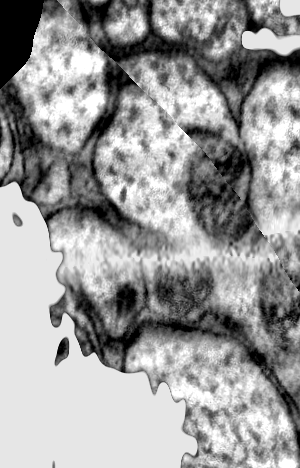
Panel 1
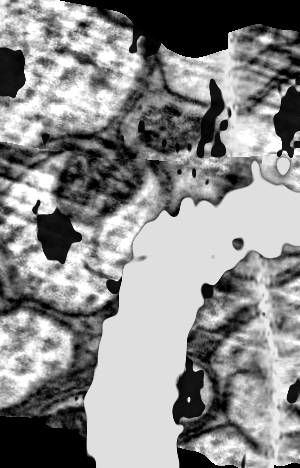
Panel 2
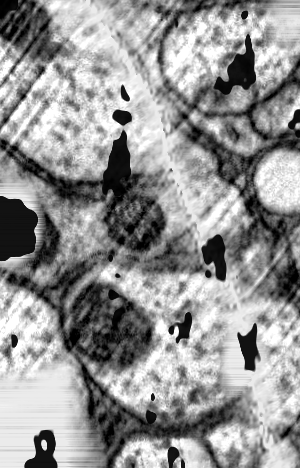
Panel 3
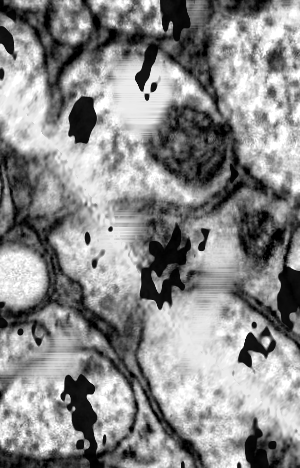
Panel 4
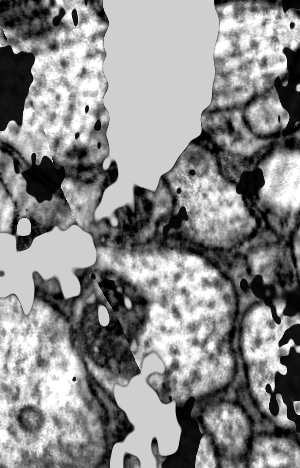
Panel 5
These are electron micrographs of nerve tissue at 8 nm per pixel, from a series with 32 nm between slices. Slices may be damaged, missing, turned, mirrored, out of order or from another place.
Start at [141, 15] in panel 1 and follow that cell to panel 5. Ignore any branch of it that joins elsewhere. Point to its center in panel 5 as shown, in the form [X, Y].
[226, 422]

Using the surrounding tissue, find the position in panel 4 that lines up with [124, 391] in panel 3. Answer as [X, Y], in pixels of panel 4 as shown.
[178, 82]

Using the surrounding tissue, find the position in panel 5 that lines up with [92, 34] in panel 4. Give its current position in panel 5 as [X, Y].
[200, 409]

